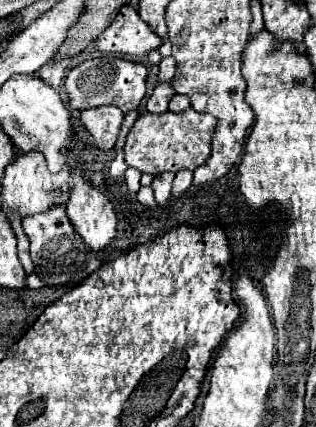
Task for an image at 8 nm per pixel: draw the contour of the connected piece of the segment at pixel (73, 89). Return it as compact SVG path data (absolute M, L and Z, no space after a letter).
M105 57L105 59L93 59L85 61L77 67L73 67L67 73L65 79L65 91L67 95L89 95L89 107L99 107L99 105L115 105L123 113L139 107L141 99L145 97L145 79L147 79L147 67L141 63L133 63L127 59L117 59L117 57Z

